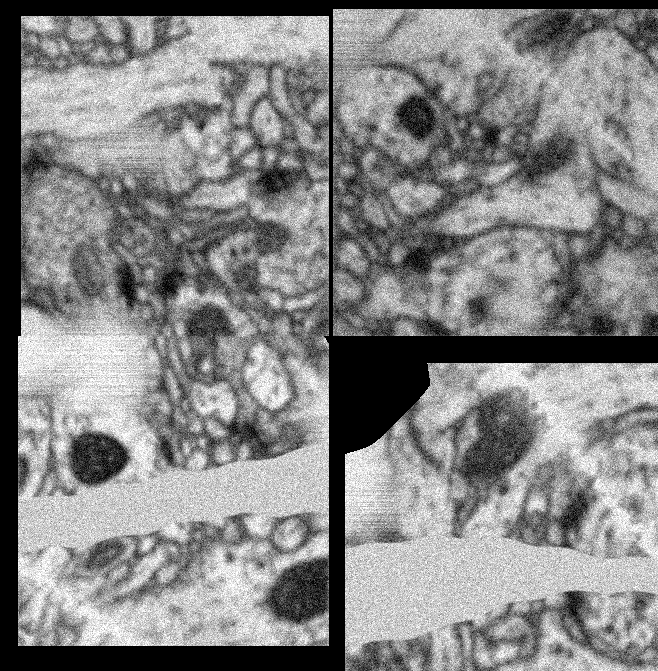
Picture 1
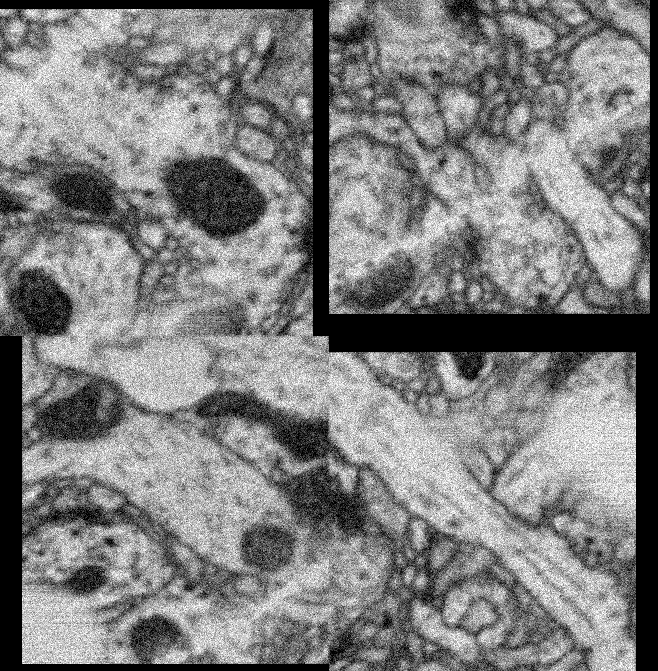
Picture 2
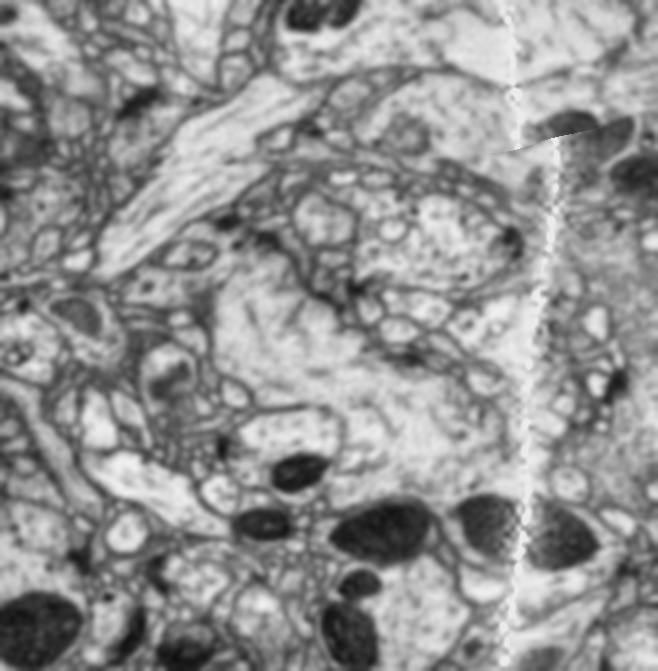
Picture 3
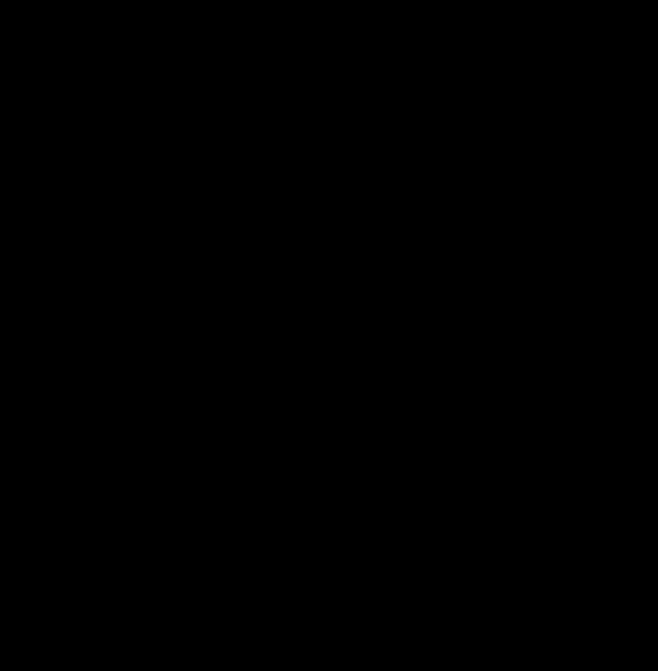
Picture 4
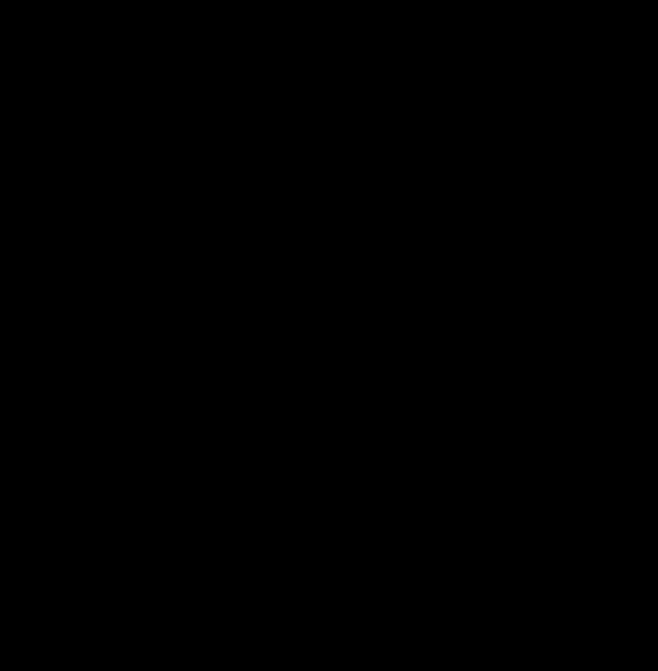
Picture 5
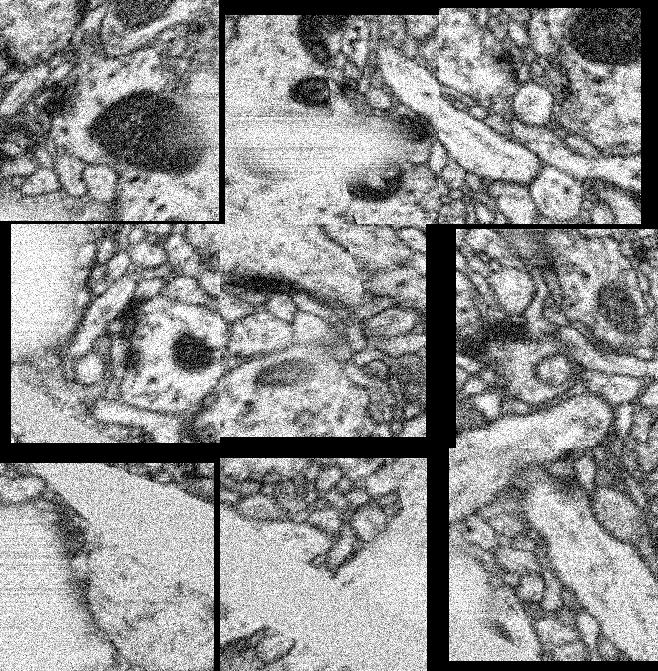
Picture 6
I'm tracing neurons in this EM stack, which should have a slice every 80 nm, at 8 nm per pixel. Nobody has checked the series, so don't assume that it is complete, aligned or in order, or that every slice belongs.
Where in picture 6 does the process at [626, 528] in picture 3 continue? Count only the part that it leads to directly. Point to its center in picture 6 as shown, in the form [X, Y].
[70, 168]

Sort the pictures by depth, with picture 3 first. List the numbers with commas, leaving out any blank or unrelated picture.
3, 6, 2, 1

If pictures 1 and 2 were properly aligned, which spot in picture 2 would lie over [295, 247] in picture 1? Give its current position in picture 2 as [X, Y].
[426, 51]

